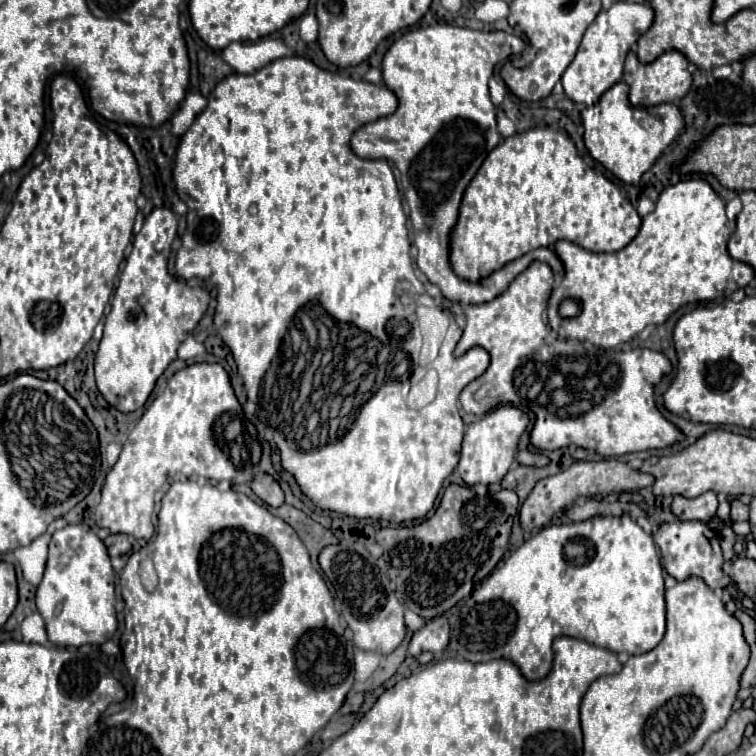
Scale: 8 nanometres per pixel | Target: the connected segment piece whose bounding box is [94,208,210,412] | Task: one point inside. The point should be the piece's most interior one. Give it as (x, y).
(152, 312)

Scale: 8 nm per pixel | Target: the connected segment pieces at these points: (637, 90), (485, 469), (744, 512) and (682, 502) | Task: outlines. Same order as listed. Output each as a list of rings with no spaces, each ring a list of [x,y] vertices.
[[[678,50],[664,52],[650,64],[638,62],[636,54],[630,52],[626,58],[626,66],[624,66],[624,82],[630,86],[630,102],[634,106],[656,106],[662,102],[680,100],[692,86],[692,74],[688,72],[686,56]]]
[[[500,406],[492,412],[488,412],[484,418],[478,422],[472,422],[466,426],[464,440],[462,440],[462,452],[460,452],[460,462],[458,462],[458,474],[468,486],[474,484],[492,484],[500,482],[510,464],[514,462],[514,452],[518,446],[518,438],[526,430],[530,418],[524,410],[514,408],[514,406]]]
[[[732,500],[730,502],[730,506],[732,506],[732,510],[730,510],[730,516],[732,516],[732,520],[736,522],[736,520],[748,520],[748,506],[744,506],[740,500]]]
[[[704,492],[698,498],[684,498],[674,496],[672,500],[672,514],[678,520],[700,520],[708,522],[718,510],[718,498],[714,492]]]

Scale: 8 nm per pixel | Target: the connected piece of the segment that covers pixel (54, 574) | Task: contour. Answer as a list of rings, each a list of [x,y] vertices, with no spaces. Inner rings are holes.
[[[68,524],[52,534],[48,562],[36,590],[36,608],[46,622],[48,640],[54,646],[104,644],[116,628],[114,570],[104,542],[86,524]]]

